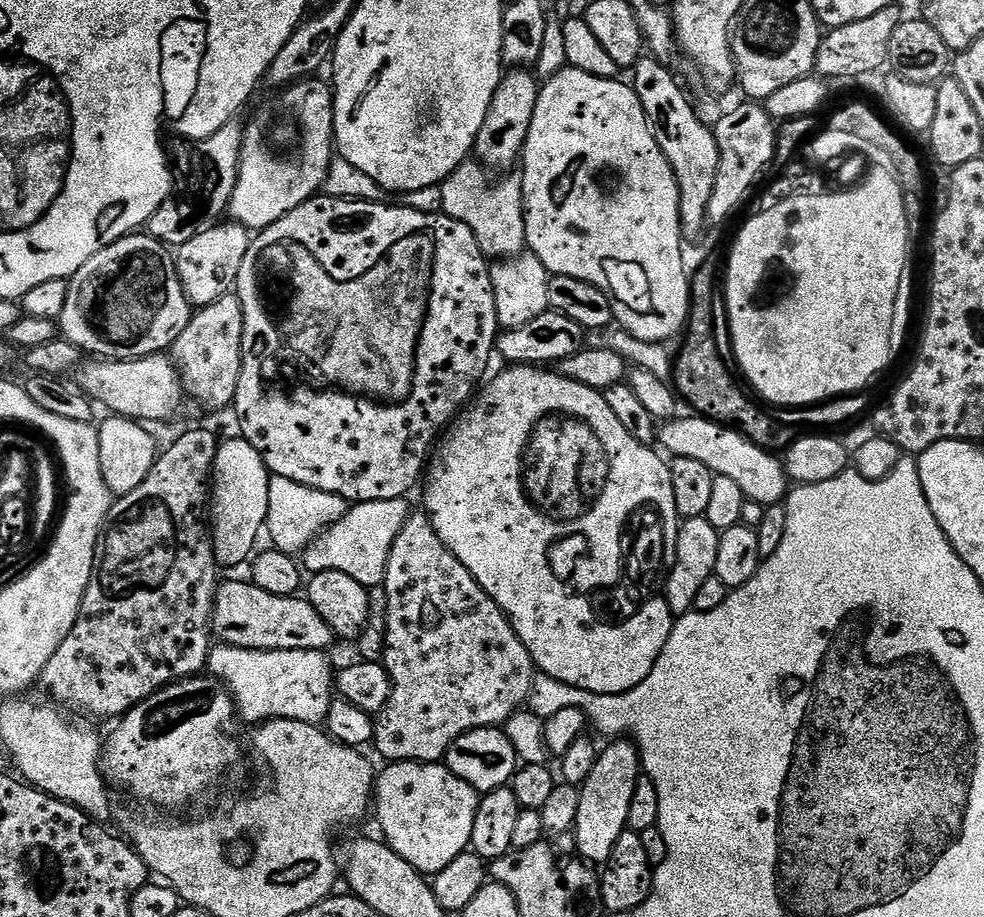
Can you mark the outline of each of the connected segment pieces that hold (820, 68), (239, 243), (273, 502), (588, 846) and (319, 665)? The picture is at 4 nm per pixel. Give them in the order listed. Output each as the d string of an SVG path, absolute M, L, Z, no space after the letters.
M899 7L878 10L862 22L850 22L841 28L833 28L821 39L820 49L816 55L815 75L820 78L844 80L847 76L864 76L867 72L876 72L888 63L890 38L898 30L902 19Z
M217 222L205 228L174 252L182 290L189 304L196 308L205 308L210 306L210 302L218 302L218 298L229 295L235 289L238 270L242 270L242 258L246 258L250 243L249 229L235 222L224 223Z
M272 476L269 482L269 512L266 523L271 547L287 556L296 558L304 549L311 546L330 526L334 526L344 517L350 504L338 494L330 494L326 490L314 490L310 486L302 486L298 482L290 482L290 478Z
M616 738L608 749L601 751L594 762L594 770L590 770L590 778L579 785L580 801L578 802L578 818L574 829L576 836L576 848L579 859L593 865L603 866L610 858L610 850L614 850L614 842L625 832L628 826L628 815L630 814L630 798L634 798L634 786L642 775L640 762L640 751L628 738Z
M217 643L209 651L207 671L227 688L236 704L241 721L259 726L265 720L293 720L307 724L323 725L334 699L334 667L327 655L318 650L246 650L238 646Z

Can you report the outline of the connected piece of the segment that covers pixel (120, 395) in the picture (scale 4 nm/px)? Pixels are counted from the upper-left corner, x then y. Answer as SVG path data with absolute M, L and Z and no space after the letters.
M164 354L143 356L141 360L88 358L75 369L74 383L97 405L105 404L109 413L141 422L172 420L186 404L180 375L175 364Z

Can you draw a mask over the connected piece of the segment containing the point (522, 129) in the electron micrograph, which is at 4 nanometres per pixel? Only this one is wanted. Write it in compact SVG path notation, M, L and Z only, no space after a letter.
M508 70L501 75L498 90L494 90L494 98L490 98L490 110L486 110L486 122L482 122L482 130L478 130L474 149L475 159L485 169L508 168L521 159L540 90L541 85L531 71Z

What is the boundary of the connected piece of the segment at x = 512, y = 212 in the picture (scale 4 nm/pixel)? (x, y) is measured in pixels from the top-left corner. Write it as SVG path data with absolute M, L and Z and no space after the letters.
M465 162L455 168L439 185L442 190L442 202L440 207L443 215L454 218L470 230L474 230L474 238L478 238L478 246L488 258L507 258L519 256L525 251L526 241L524 239L524 191L520 185L519 175L513 174L505 180L496 180L491 184L488 181L489 173L479 163Z

